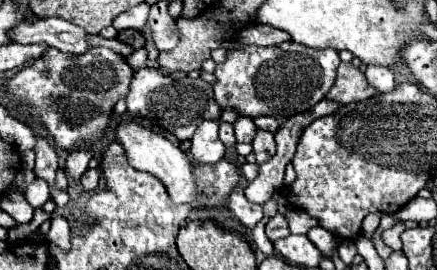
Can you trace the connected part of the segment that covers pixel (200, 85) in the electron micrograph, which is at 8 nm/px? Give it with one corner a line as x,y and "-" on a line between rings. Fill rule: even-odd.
144,67
134,73
126,103
128,103
128,113
132,117
152,115
152,123
160,127
166,123
164,129
176,135
180,141
190,139
198,123
202,123
204,119
220,119
220,113
222,113
222,109
214,101
214,91
210,83
202,79
190,79
190,77
174,81
172,77
160,73
154,67
-
166,111
168,111
168,117
166,117

